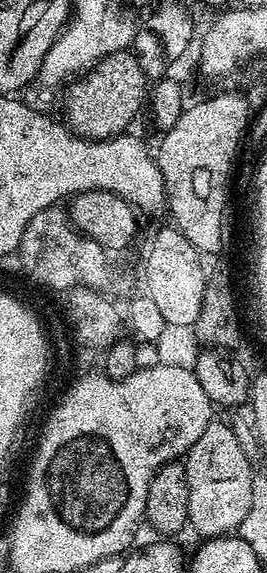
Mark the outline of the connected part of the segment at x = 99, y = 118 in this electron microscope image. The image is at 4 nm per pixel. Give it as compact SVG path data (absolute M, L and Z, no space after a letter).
M133 51L117 52L104 57L99 64L95 64L88 72L71 79L64 92L64 104L66 100L65 123L71 132L88 140L106 140L110 136L120 136L127 131L126 128L138 116L138 111L143 111L148 100L148 79L141 69L140 62Z

